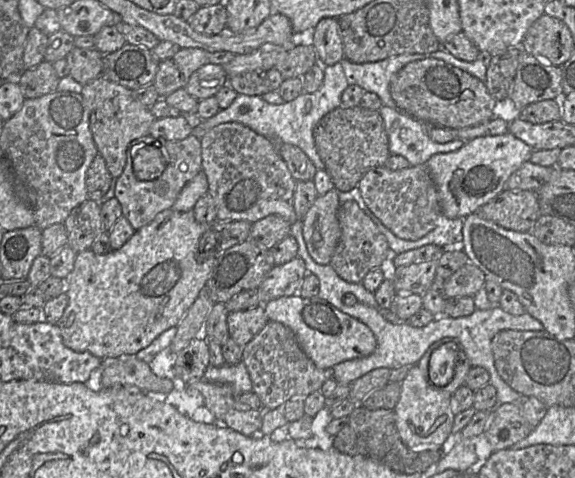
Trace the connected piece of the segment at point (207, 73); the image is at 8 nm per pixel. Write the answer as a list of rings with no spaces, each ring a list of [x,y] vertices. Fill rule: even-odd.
[[[208,63],[197,69],[184,89],[198,101],[215,96],[226,84],[228,76],[222,65]]]

